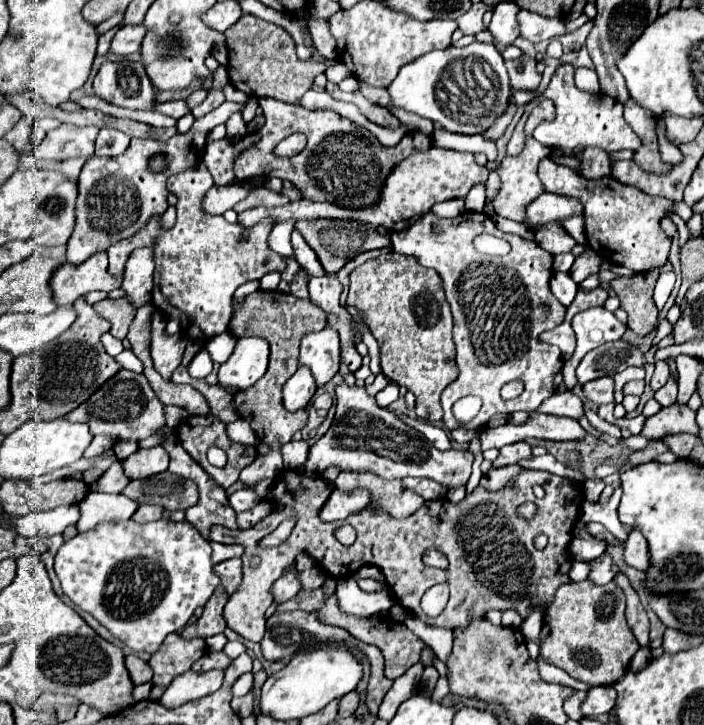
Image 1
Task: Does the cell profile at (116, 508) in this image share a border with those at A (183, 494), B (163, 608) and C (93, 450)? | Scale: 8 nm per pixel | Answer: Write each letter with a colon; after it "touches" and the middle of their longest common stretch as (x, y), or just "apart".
A: touches (130, 498)
B: touches (104, 521)
C: apart

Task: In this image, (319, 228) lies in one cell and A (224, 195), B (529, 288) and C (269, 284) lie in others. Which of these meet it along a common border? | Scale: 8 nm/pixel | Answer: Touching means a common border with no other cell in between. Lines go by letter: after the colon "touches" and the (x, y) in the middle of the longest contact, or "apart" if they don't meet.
A: apart
B: touches (390, 239)
C: apart

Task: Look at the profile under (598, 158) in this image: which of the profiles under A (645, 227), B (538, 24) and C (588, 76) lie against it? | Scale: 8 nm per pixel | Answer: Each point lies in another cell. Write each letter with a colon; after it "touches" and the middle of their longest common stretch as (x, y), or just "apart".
A: touches (591, 179)
B: apart
C: apart

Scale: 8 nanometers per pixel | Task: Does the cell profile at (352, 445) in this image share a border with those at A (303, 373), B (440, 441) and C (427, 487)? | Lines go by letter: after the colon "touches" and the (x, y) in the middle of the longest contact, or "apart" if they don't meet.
A: apart
B: touches (422, 433)
C: touches (427, 477)

